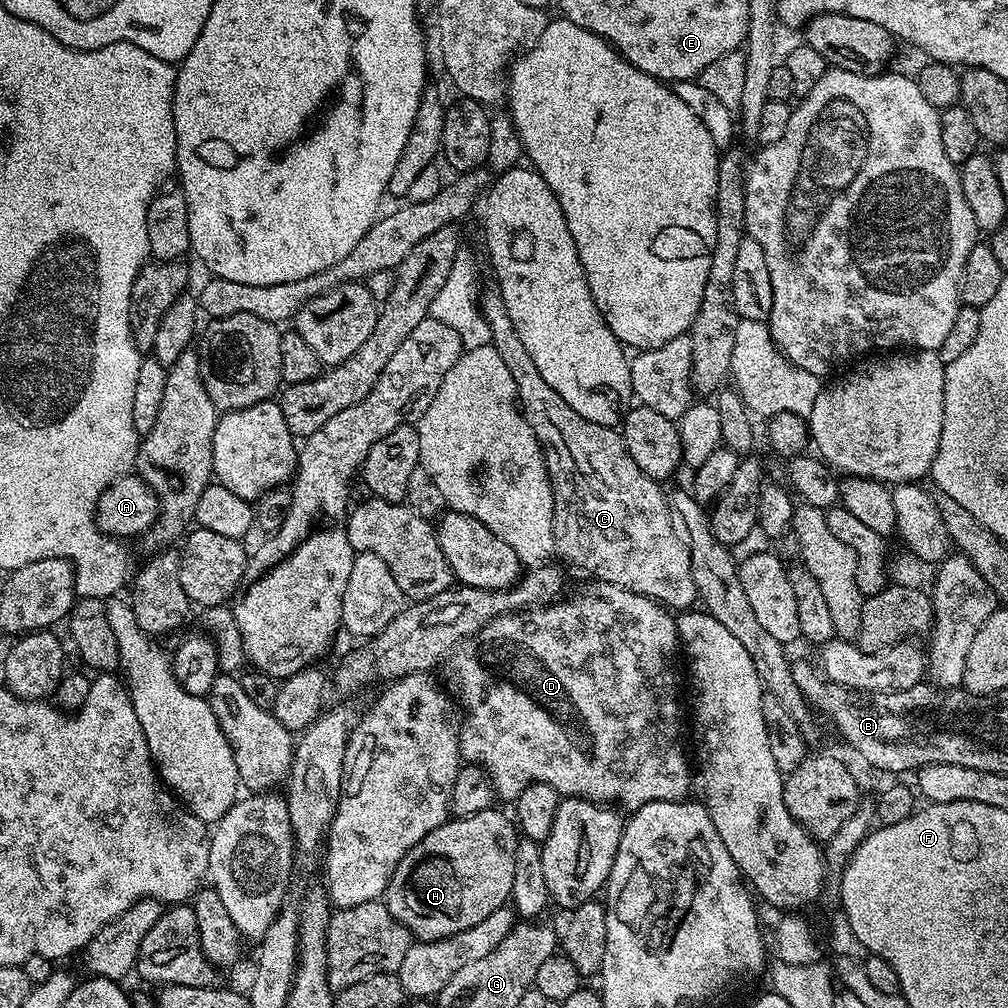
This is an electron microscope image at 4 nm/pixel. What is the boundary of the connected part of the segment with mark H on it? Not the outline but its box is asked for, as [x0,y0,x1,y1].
[382,806,521,941]

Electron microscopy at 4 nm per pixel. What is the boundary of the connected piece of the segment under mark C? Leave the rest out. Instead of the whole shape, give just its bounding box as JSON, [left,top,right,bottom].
[480,291,696,610]

